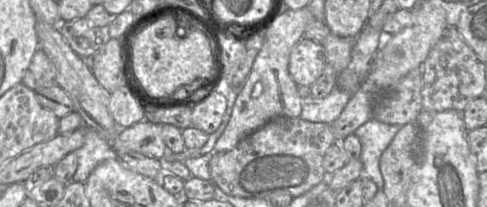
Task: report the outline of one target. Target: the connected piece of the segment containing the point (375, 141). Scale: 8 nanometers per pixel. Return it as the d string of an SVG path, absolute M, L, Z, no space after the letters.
M372 118L354 132L361 143L360 161L363 165L363 176L372 180L378 190L383 189L384 186L379 167L381 155L390 145L400 127Z

